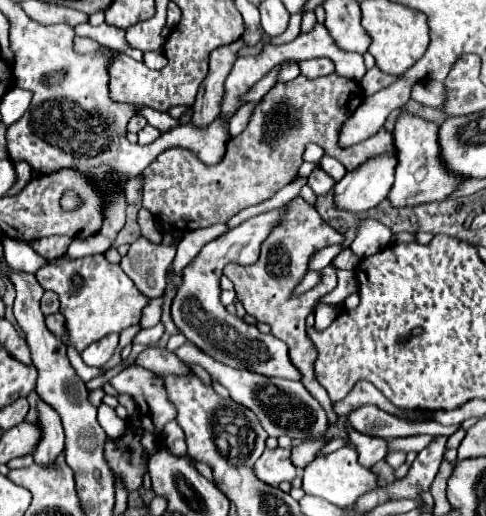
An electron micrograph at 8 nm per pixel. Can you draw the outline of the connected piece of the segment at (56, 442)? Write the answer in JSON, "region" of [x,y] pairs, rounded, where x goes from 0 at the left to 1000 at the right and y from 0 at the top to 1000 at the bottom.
{"region":[[[91,775],[74,779],[78,798],[78,826],[86,837],[86,853],[78,853],[78,868],[70,868],[70,895],[103,903],[111,888],[132,872],[132,837],[128,837],[128,814],[119,814],[119,802],[95,787]]]}

